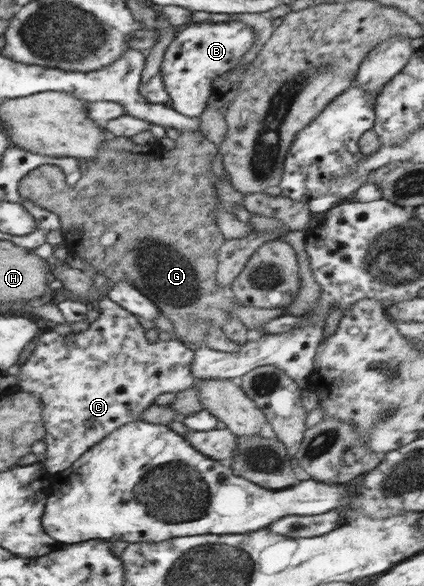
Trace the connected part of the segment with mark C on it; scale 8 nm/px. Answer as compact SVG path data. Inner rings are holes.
M106 294L100 297L102 315L82 332L62 335L50 329L42 334L33 355L22 366L18 375L22 392L34 393L44 401L44 419L48 430L47 459L45 467L52 474L60 474L71 469L86 453L102 444L106 438L126 425L145 419L145 414L156 405L158 397L164 393L180 393L197 385L194 375L194 360L197 351L186 347L182 339L150 341L146 327L137 315L122 307Z

